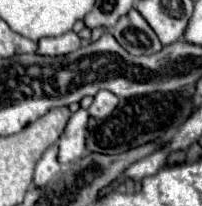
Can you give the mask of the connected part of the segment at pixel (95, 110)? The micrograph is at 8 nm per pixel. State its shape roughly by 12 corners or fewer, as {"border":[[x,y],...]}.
{"border":[[101,90],[89,106],[93,118],[105,118],[117,106],[113,92]]}

